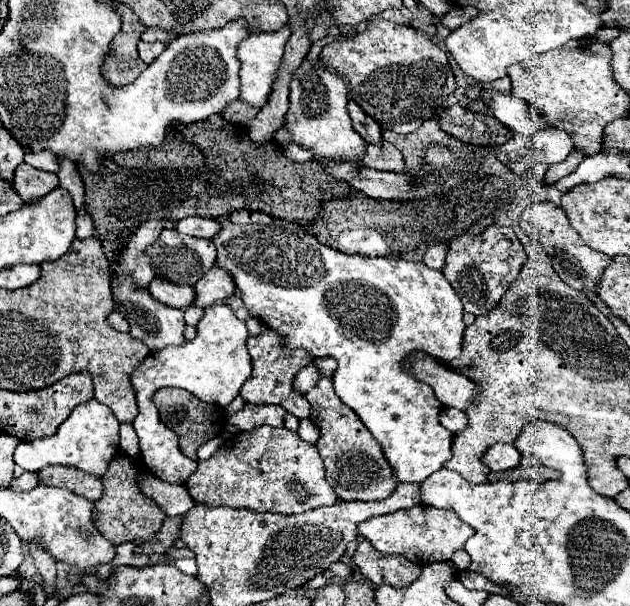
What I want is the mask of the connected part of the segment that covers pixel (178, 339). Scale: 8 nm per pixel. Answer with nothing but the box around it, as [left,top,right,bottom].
[112,277,186,353]

